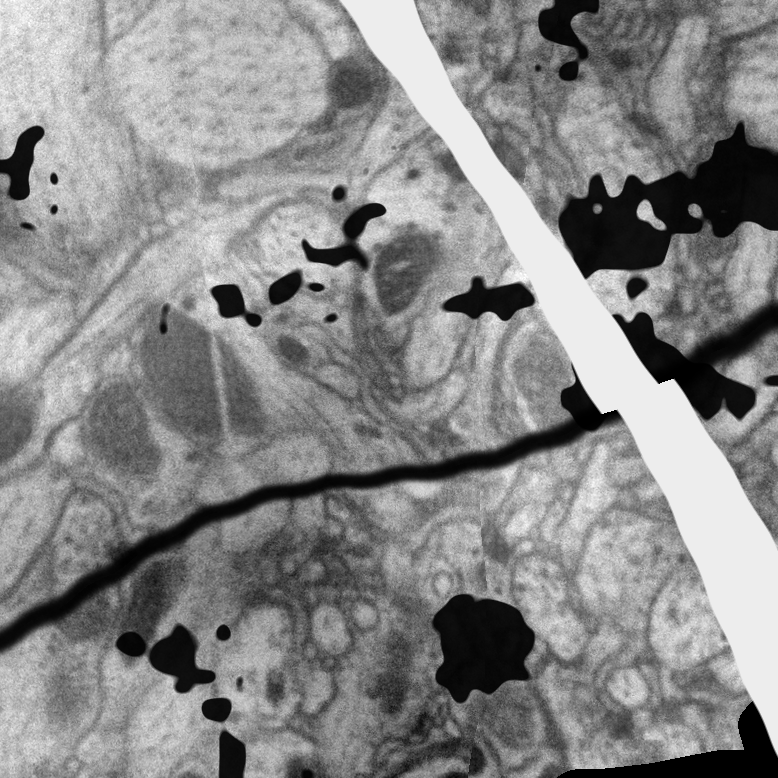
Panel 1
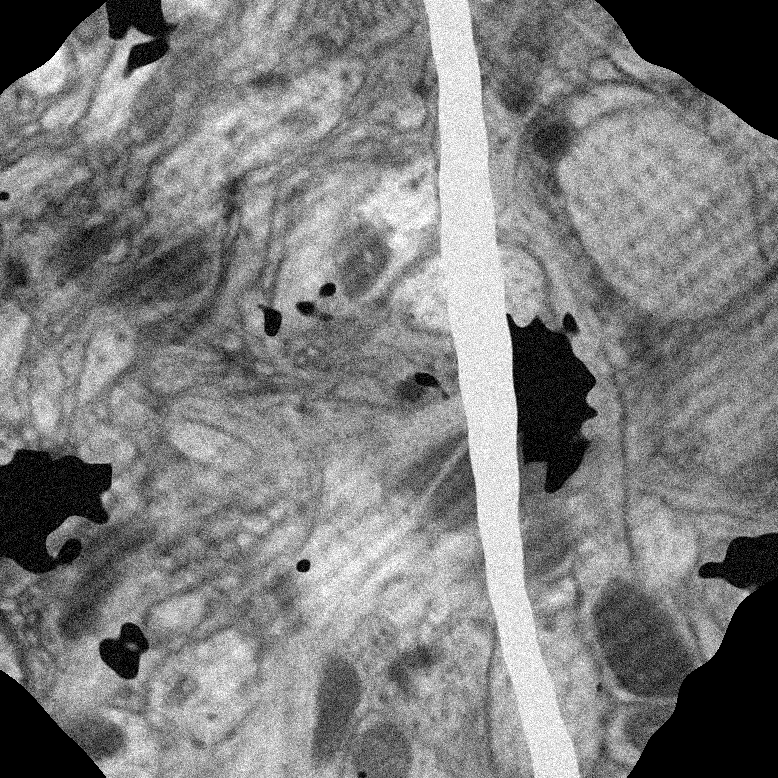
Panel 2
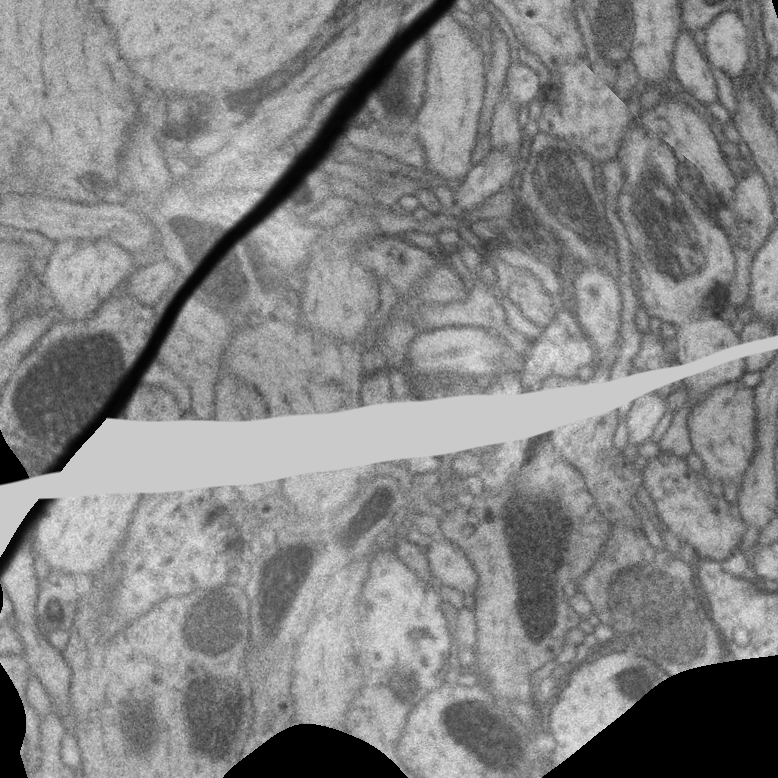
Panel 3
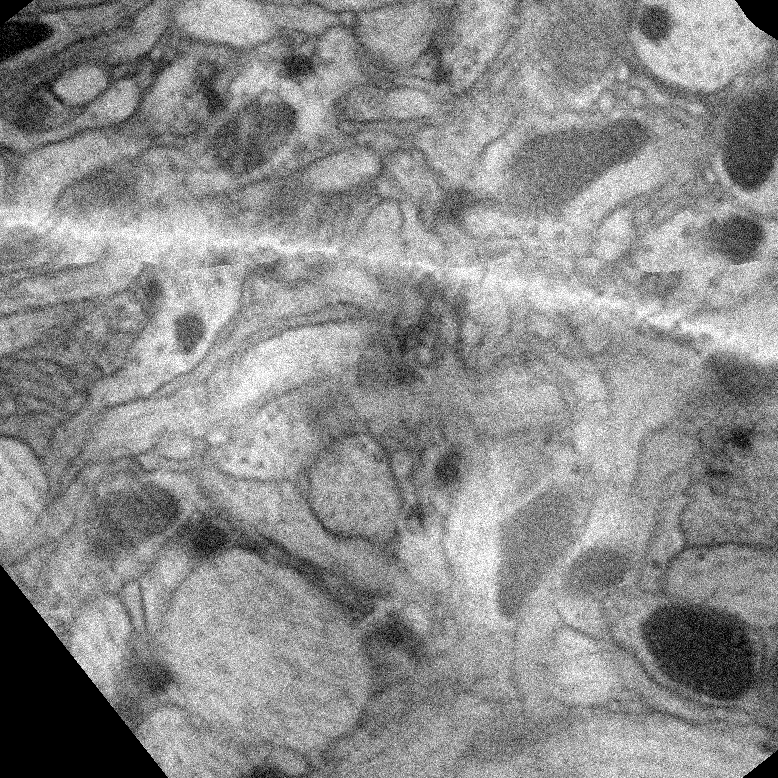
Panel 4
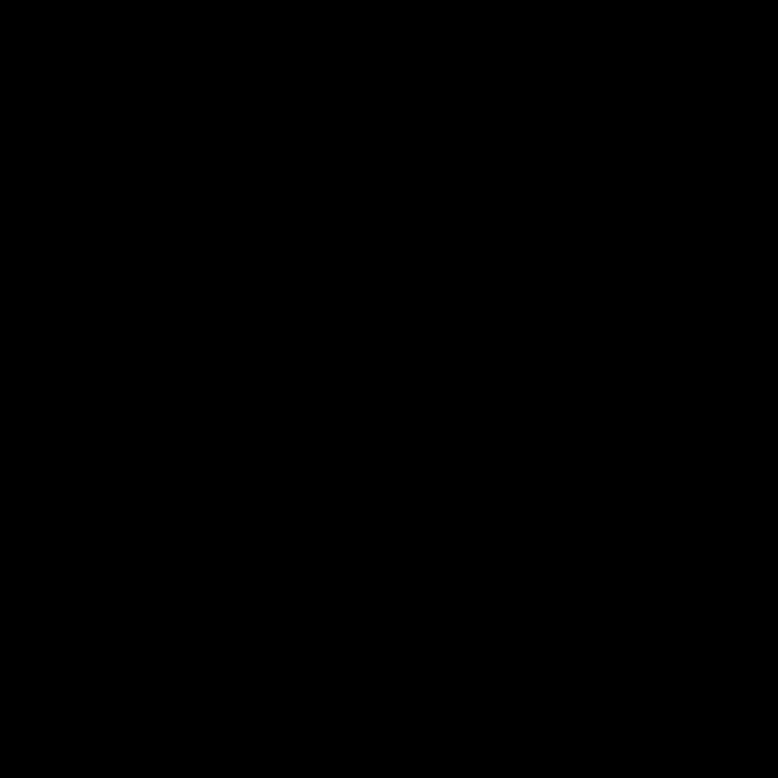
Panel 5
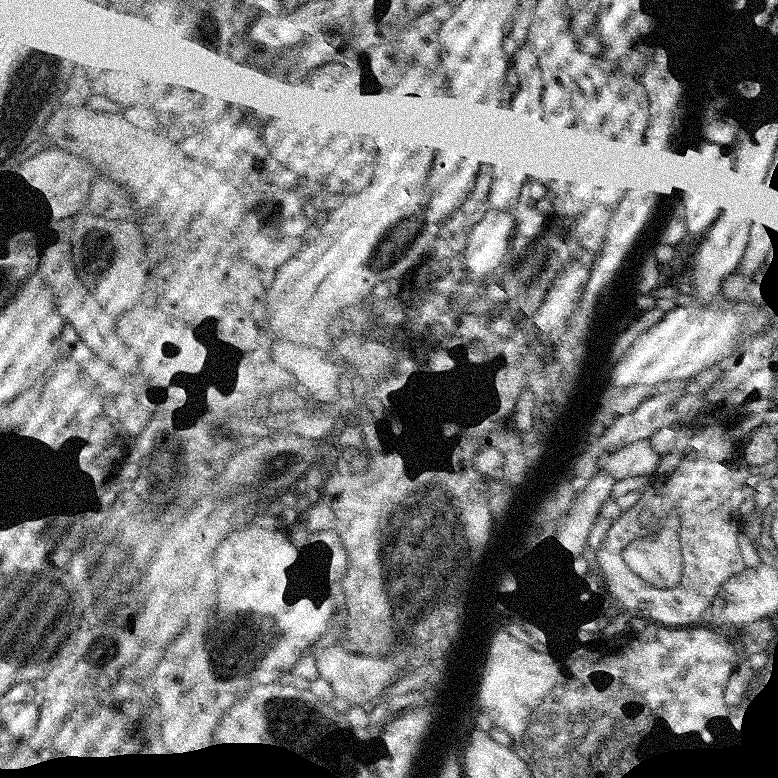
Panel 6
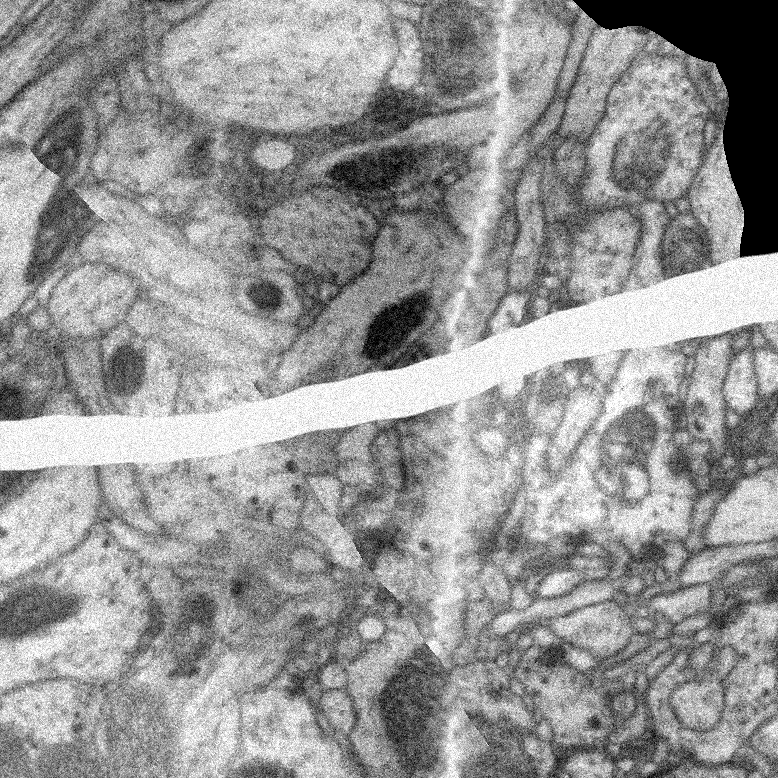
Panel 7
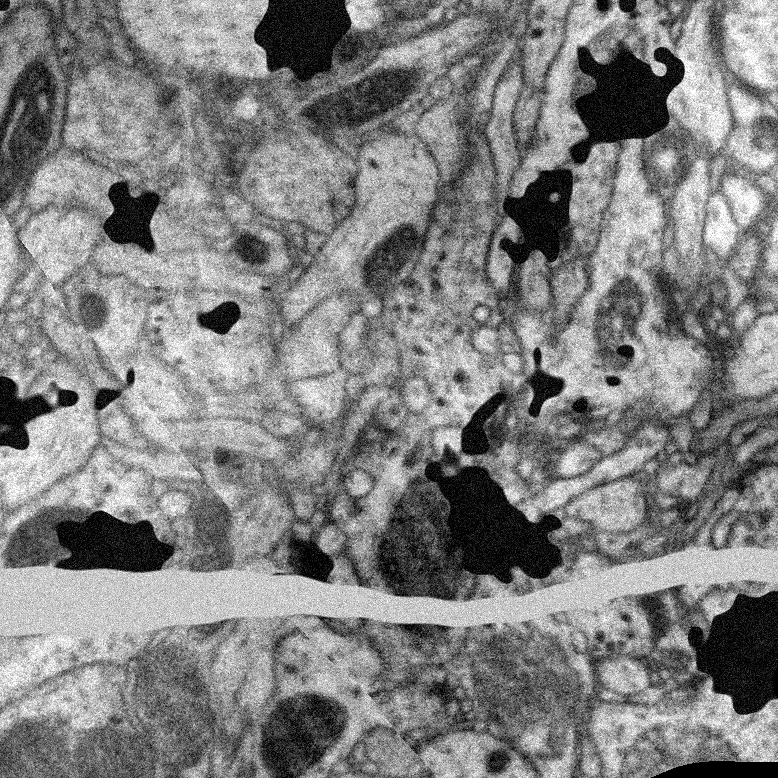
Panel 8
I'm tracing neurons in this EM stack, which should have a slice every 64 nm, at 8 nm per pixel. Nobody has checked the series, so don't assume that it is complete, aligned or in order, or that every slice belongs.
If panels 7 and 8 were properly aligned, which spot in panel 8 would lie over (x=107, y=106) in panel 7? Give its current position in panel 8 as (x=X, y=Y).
(x=68, y=67)

